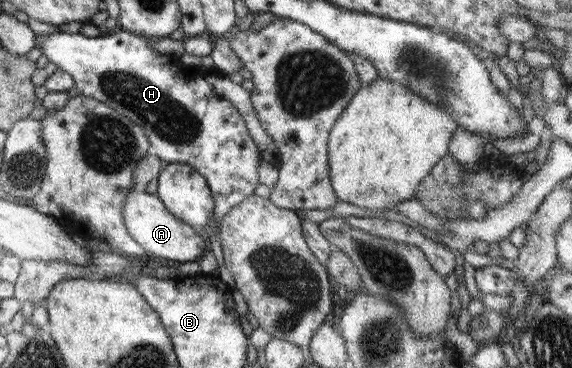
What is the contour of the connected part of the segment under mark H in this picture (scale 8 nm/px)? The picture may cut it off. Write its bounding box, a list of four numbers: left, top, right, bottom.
[36,29,263,222]

